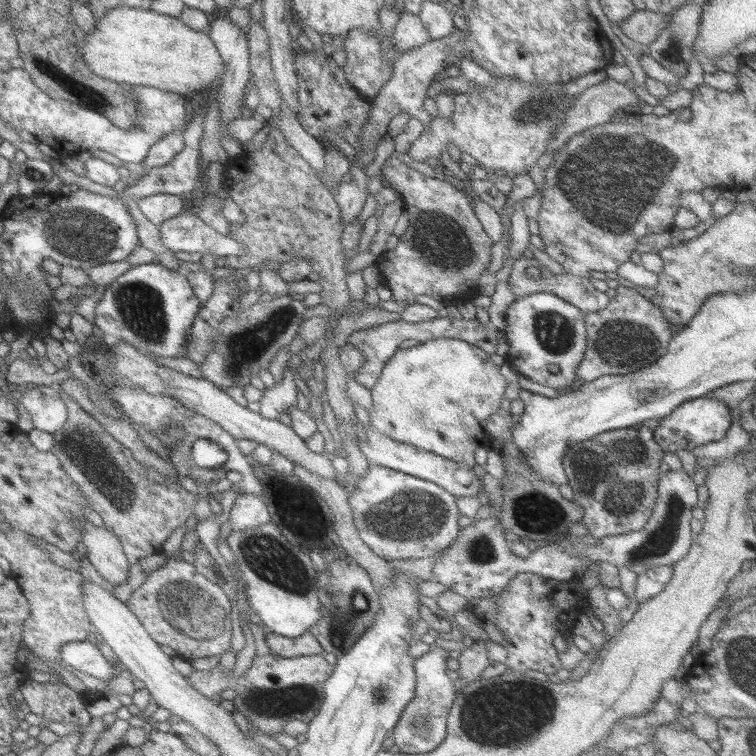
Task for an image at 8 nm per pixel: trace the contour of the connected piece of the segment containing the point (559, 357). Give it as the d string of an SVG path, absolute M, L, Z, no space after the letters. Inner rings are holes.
M542 292L525 298L518 299L508 306L506 310L506 332L507 342L510 349L506 355L510 366L532 382L537 382L542 386L550 386L559 392L572 390L581 383L576 376L576 368L582 362L582 357L587 347L587 328L584 320L585 313L573 304L568 304L565 300ZM552 366L558 368L558 372L552 372Z

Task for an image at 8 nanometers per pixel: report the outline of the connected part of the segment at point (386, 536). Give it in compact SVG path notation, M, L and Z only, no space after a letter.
M371 465L366 475L362 475L355 482L354 491L347 498L354 512L354 526L358 530L359 538L376 556L389 563L391 560L418 560L433 556L444 548L449 548L459 534L458 519L461 514L454 496L432 481L408 476L380 465Z

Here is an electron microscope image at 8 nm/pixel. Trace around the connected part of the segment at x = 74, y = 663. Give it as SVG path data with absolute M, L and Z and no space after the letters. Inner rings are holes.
M87 640L64 644L59 658L65 669L76 669L94 678L103 679L107 683L110 678L114 679L122 672L114 670L97 646Z

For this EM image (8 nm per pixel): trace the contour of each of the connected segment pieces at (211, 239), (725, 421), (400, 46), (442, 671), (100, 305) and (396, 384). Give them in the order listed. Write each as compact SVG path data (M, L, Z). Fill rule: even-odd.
M183 210L158 228L162 243L174 252L198 252L217 257L244 255L242 244L238 244L230 235L219 234L203 222L195 210Z
M714 396L698 397L682 403L669 416L660 419L660 423L653 430L653 438L664 452L676 453L678 450L691 452L693 448L724 438L728 428L736 419L736 414L736 411L716 400Z
M402 13L392 32L393 44L398 52L406 52L430 40L426 25L418 15Z
M438 642L430 652L414 660L415 694L390 732L400 753L425 754L434 750L446 738L447 718L457 692L453 679L447 674L447 658L450 658L448 648L449 645Z
M156 262L134 265L125 274L106 287L102 300L93 306L96 314L93 324L102 330L107 340L120 340L137 348L141 353L158 358L184 358L190 340L190 328L200 310L200 303L185 278L185 273L174 273Z
M437 338L418 343L410 348L399 348L385 364L376 384L371 388L372 406L369 413L371 428L402 444L454 460L472 469L479 446L489 448L485 422L500 408L505 398L507 382L498 365L481 348L453 338Z

